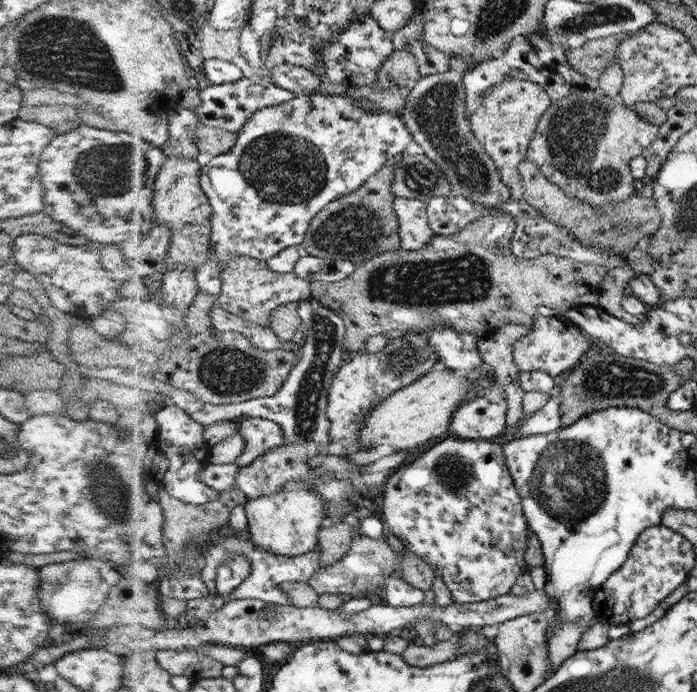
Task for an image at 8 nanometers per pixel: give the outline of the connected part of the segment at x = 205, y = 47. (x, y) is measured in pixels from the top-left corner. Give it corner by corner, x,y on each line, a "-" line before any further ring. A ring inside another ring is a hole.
205,23
200,30
203,34
203,38
200,40
202,47
200,52
204,57
203,70
211,86
220,86
220,84
214,84
208,76
208,72
206,72
206,62
214,60
214,58
220,58
220,60
226,60
226,62
240,66
242,72
244,72
244,78
256,78
256,76
266,74
263,69
252,66
241,54
243,28
222,31

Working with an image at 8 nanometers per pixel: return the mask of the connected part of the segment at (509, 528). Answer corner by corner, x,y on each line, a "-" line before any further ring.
451,435
439,443
431,444
419,453
415,461
402,464
391,478
386,482
383,512
380,517
385,523
390,533
406,544
407,548
426,562
432,568
441,570
446,588
451,592
453,602
458,604
480,603
499,596
509,594
514,588
519,576
527,572
527,518
523,514
522,496
519,495
518,488
512,479
511,471
508,470
506,456
503,454
502,439
471,439

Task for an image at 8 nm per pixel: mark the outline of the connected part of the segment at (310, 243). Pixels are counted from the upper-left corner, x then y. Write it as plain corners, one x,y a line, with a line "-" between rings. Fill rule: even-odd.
393,157
366,185
355,190
352,194
331,202
331,204
315,218
310,232
307,234
307,240
303,242
304,247
310,254
323,259
336,259
339,261
350,260
352,263
359,265
375,256
380,256
380,253
395,251
399,248
399,224
393,209
393,200
398,196
393,196
391,191
393,166
398,162
398,158
399,157

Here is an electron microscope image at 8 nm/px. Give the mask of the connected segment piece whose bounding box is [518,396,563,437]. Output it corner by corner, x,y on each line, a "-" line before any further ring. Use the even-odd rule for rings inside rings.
550,396
550,400
542,409
525,417
526,422
518,426
520,436
531,437
537,434
554,433
563,422
562,406
560,406
557,397

